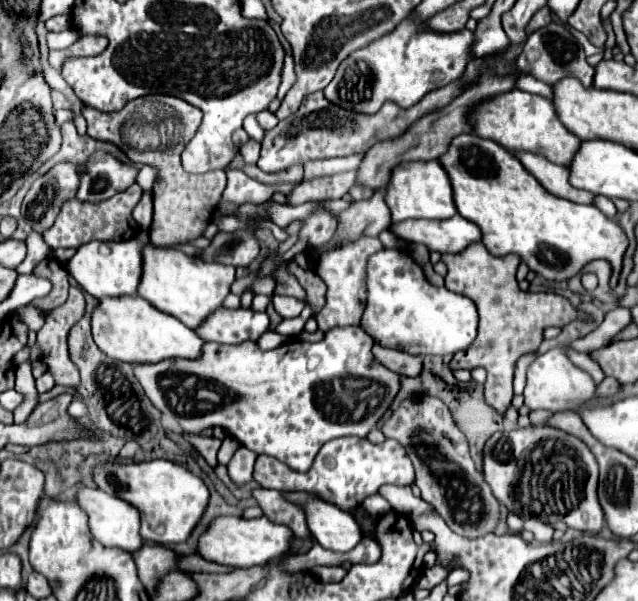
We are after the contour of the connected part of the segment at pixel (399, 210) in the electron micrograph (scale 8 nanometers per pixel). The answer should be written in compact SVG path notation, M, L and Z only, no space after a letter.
M438 160L430 162L402 162L392 170L392 176L386 184L388 200L384 200L390 208L392 222L402 222L408 218L426 218L426 220L446 220L452 218L456 212L454 196L450 180L440 168Z

